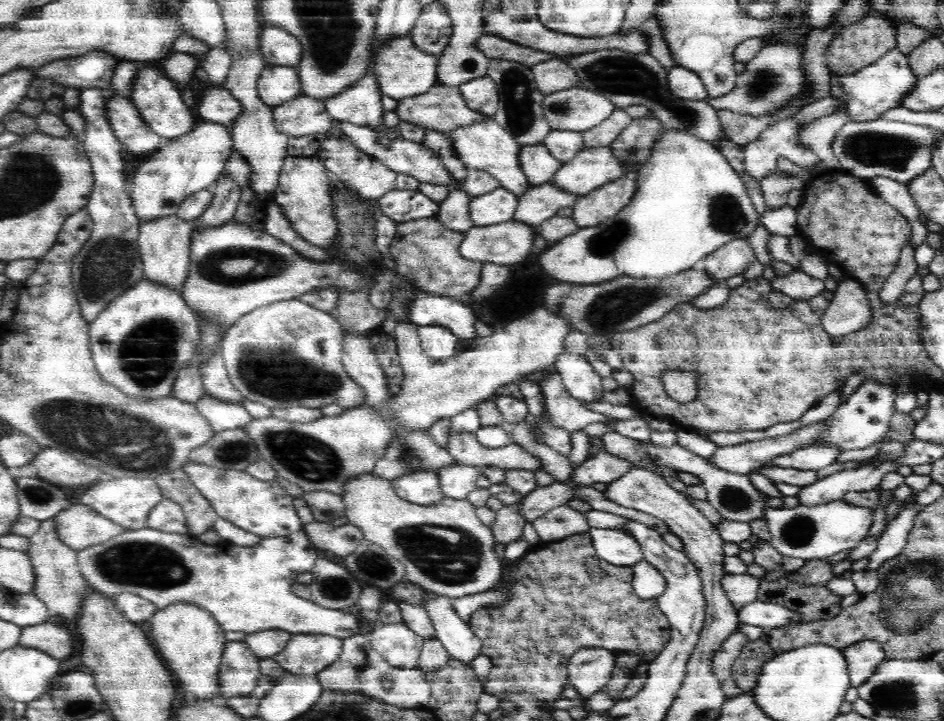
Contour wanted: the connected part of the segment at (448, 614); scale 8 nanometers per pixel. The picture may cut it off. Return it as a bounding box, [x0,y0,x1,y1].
[422,596,481,666]

